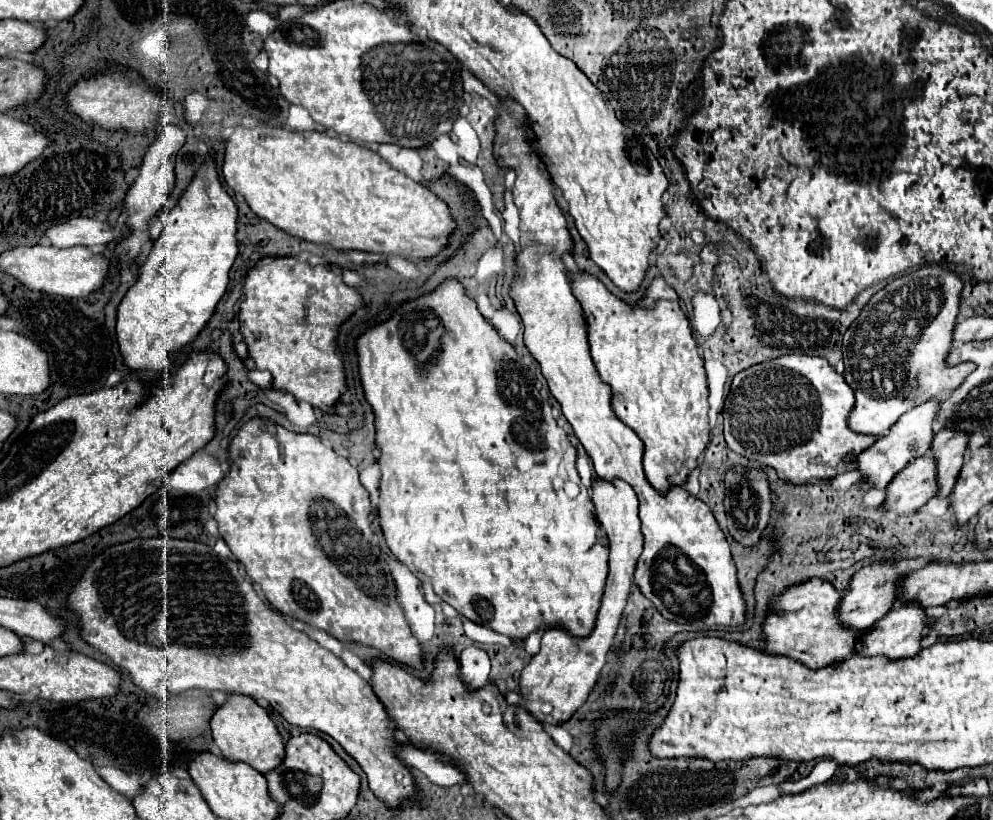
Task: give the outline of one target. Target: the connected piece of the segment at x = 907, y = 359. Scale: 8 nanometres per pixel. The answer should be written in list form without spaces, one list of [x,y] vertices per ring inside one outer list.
[[[924,266],[910,274],[904,274],[892,282],[888,282],[882,290],[878,290],[870,302],[862,308],[860,316],[852,322],[852,326],[844,334],[844,378],[850,388],[856,388],[856,406],[848,418],[852,430],[860,434],[886,434],[894,422],[906,412],[916,408],[922,402],[932,398],[944,398],[952,390],[956,390],[966,376],[974,370],[972,362],[950,366],[946,362],[952,332],[956,326],[956,318],[960,314],[964,282],[956,272],[950,272],[942,266]]]

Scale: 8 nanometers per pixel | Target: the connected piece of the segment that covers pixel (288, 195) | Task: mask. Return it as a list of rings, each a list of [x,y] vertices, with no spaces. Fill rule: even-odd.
[[[236,126],[234,134],[226,142],[226,154],[224,154],[222,174],[224,174],[226,184],[236,194],[244,196],[244,200],[248,202],[248,206],[252,208],[252,212],[256,216],[268,220],[270,224],[278,226],[280,230],[284,230],[284,232],[288,232],[288,234],[292,234],[296,238],[302,238],[302,240],[314,242],[314,244],[330,244],[336,250],[360,250],[360,252],[372,252],[372,254],[392,254],[392,256],[402,256],[402,258],[410,258],[410,260],[418,262],[418,260],[426,260],[426,258],[438,256],[448,246],[450,234],[456,230],[456,222],[454,222],[448,206],[432,190],[424,188],[420,182],[414,182],[404,172],[392,168],[386,160],[382,160],[370,148],[358,146],[354,142],[342,142],[338,136],[328,136],[328,134],[318,134],[318,132],[296,134],[296,132],[290,132],[286,128],[278,128],[278,126],[274,126],[274,128],[270,128],[270,126],[258,126],[258,130]]]

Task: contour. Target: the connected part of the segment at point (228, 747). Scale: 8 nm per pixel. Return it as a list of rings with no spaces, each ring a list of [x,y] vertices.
[[[234,694],[228,704],[220,706],[216,710],[216,714],[210,720],[210,728],[212,728],[214,742],[226,760],[246,762],[260,774],[266,774],[282,764],[282,758],[286,754],[282,736],[278,734],[268,712],[264,708],[260,708],[250,696]]]

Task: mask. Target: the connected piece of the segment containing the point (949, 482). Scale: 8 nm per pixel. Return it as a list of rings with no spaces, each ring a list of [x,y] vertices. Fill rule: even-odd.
[[[942,428],[932,444],[932,452],[938,464],[938,496],[948,496],[958,480],[964,464],[964,452],[972,434],[954,428]]]

